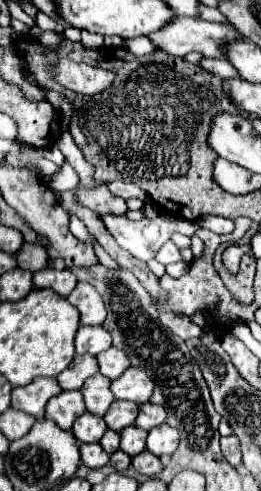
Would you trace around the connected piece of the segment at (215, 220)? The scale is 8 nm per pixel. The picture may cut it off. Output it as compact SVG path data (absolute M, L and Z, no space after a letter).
M203 215L203 219L197 219L197 223L201 227L207 227L213 233L231 233L233 231L233 221L221 219L221 217L215 217L215 215Z

